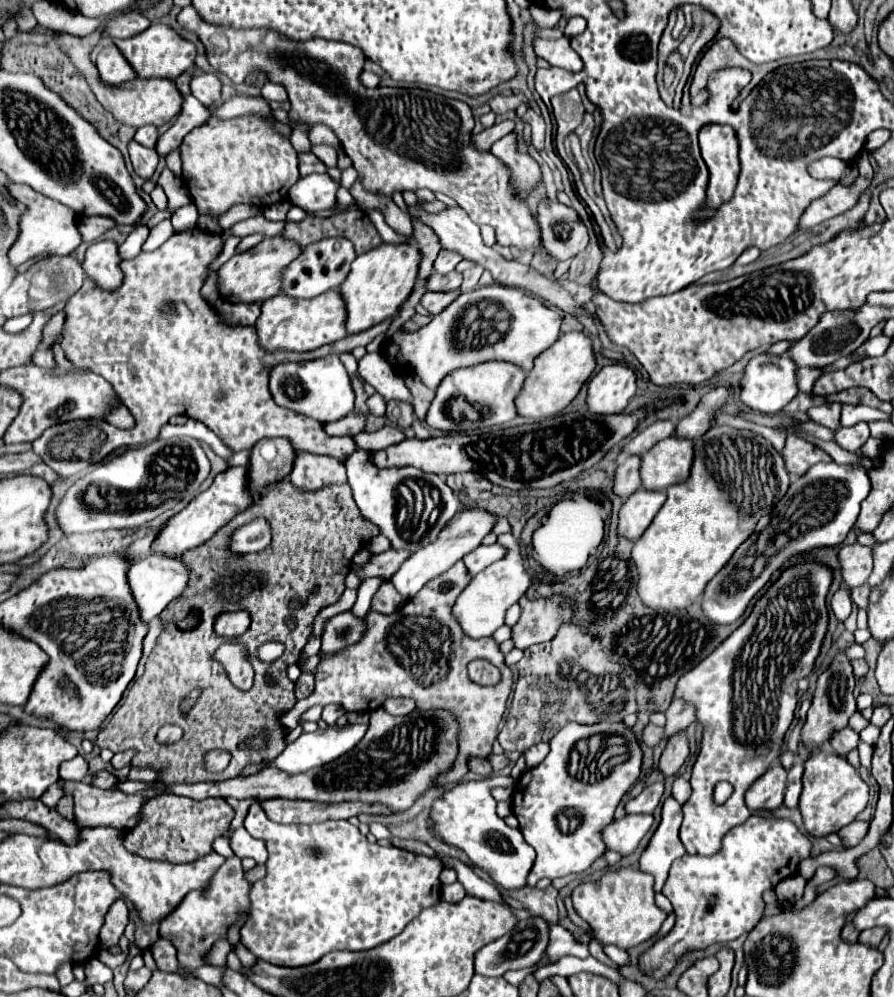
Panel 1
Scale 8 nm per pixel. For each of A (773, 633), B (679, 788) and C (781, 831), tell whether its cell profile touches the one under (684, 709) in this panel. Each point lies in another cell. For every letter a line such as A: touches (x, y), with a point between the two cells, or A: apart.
A: touches (689, 703)
B: apart
C: apart

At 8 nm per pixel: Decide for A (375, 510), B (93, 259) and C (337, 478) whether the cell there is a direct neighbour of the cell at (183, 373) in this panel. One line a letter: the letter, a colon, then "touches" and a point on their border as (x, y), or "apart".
A: touches (350, 455)
B: touches (109, 290)
C: touches (320, 455)

